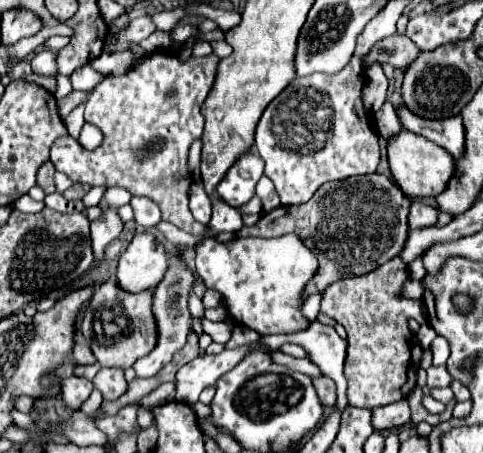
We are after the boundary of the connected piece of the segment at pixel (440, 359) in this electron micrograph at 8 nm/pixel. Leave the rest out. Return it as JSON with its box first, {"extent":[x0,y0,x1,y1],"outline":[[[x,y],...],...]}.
{"extent":[430,336,450,366],"outline":[[[437,336],[430,348],[433,353],[432,365],[439,366],[445,364],[450,355],[448,341],[442,336]]]}

